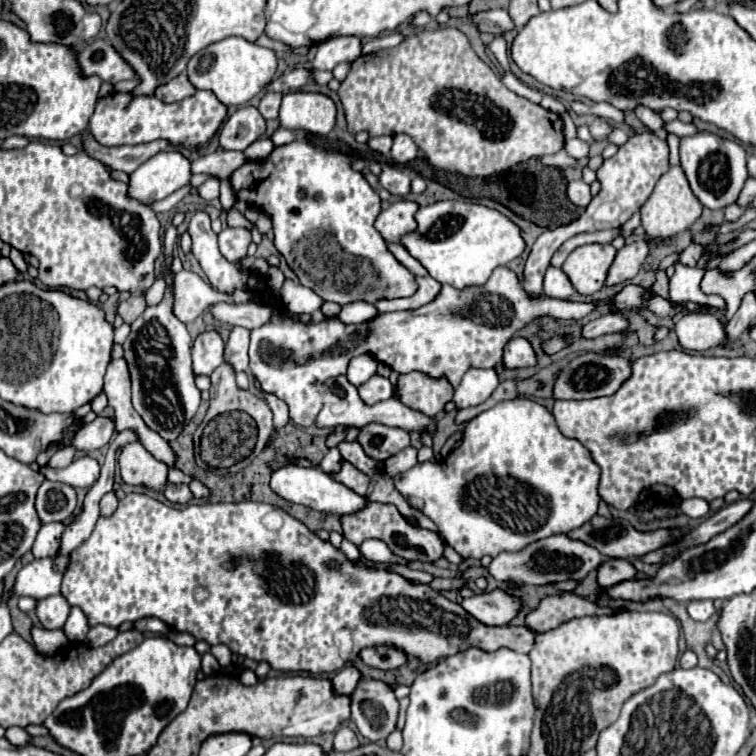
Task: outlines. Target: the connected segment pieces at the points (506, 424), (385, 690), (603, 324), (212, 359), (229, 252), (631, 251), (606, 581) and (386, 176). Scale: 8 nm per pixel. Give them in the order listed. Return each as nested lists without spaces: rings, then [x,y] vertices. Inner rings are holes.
[[[527,397],[499,401],[495,407],[469,421],[463,435],[461,445],[453,449],[447,459],[439,463],[419,463],[393,477],[395,489],[413,509],[425,513],[439,527],[441,537],[463,559],[481,559],[483,555],[497,557],[501,551],[521,551],[529,543],[581,527],[581,523],[587,523],[597,513],[597,465],[581,443],[561,435],[553,415],[543,405]]]
[[[365,677],[359,679],[351,693],[351,721],[365,739],[387,739],[387,735],[395,729],[397,713],[399,701],[387,683]]]
[[[607,313],[603,317],[597,317],[589,323],[583,325],[583,337],[593,339],[593,337],[601,337],[605,333],[617,333],[617,331],[625,331],[629,325],[629,321],[619,315],[619,313]]]
[[[205,331],[195,339],[193,345],[193,371],[195,375],[211,375],[221,363],[223,339],[217,331]]]
[[[225,227],[219,233],[219,249],[225,259],[241,261],[247,255],[251,233],[245,227]]]
[[[643,239],[631,243],[631,245],[625,245],[621,251],[617,251],[615,255],[615,261],[607,273],[607,279],[605,279],[605,285],[619,285],[619,283],[625,283],[629,279],[633,279],[641,265],[645,263],[647,259],[647,245]]]
[[[607,559],[599,567],[599,585],[613,587],[621,581],[631,581],[637,577],[637,569],[627,559]]]
[[[385,165],[383,173],[379,177],[379,185],[383,189],[387,189],[391,195],[397,195],[397,197],[407,197],[411,193],[411,177],[409,177],[409,173],[405,173],[405,171],[397,169],[397,167]]]

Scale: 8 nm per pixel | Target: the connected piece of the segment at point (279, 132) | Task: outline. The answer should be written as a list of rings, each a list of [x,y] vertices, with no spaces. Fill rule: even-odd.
[[[279,126],[279,128],[274,132],[271,137],[271,141],[275,146],[289,144],[294,140],[296,140],[296,135],[294,134],[294,132],[281,126]]]

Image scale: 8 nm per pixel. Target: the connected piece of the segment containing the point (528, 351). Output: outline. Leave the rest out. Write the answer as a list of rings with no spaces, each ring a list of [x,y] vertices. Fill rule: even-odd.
[[[513,337],[503,347],[501,365],[505,369],[519,369],[519,367],[535,365],[535,353],[533,353],[533,347],[529,345],[529,341],[523,337]]]

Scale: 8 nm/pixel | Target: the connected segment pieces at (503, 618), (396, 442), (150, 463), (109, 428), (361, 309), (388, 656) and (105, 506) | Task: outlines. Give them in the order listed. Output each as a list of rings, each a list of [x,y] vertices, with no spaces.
[[[495,589],[493,593],[463,599],[461,607],[483,625],[507,625],[517,615],[519,599],[511,597],[507,591]]]
[[[369,423],[359,431],[357,443],[363,447],[365,455],[369,455],[371,459],[385,461],[409,445],[409,433],[397,427]]]
[[[139,441],[121,447],[117,465],[125,483],[145,485],[155,491],[163,491],[167,485],[167,465],[155,459]]]
[[[97,417],[95,421],[91,421],[85,427],[81,427],[79,433],[75,433],[75,437],[69,443],[59,439],[59,441],[51,443],[49,447],[55,447],[55,445],[57,447],[65,447],[67,445],[67,447],[75,447],[77,451],[95,451],[95,449],[99,449],[99,447],[109,443],[113,431],[115,431],[113,419]]]
[[[353,301],[353,303],[347,303],[337,317],[345,319],[345,323],[363,323],[365,319],[371,319],[373,315],[377,315],[377,309],[373,307],[373,303]]]
[[[389,645],[367,647],[359,653],[359,657],[363,659],[365,665],[375,667],[375,669],[383,669],[383,671],[391,671],[391,669],[397,669],[407,663],[407,655],[401,649],[389,647]]]
[[[113,491],[105,493],[99,505],[101,505],[101,515],[103,515],[103,517],[105,517],[105,515],[111,515],[111,513],[117,509],[117,497],[115,497],[115,493],[113,493]]]

